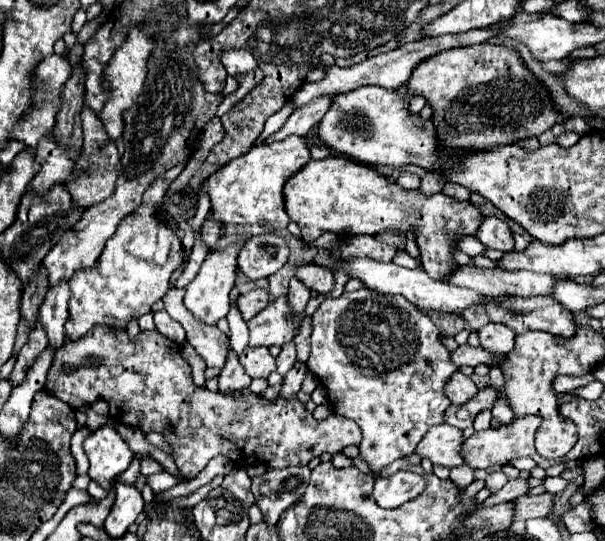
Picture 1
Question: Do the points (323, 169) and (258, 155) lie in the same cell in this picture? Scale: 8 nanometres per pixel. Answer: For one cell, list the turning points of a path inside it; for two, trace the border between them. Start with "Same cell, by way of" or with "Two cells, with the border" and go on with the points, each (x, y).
Two cells, with the border (290, 221), (284, 205), (284, 185), (291, 176), (294, 176), (312, 159)

